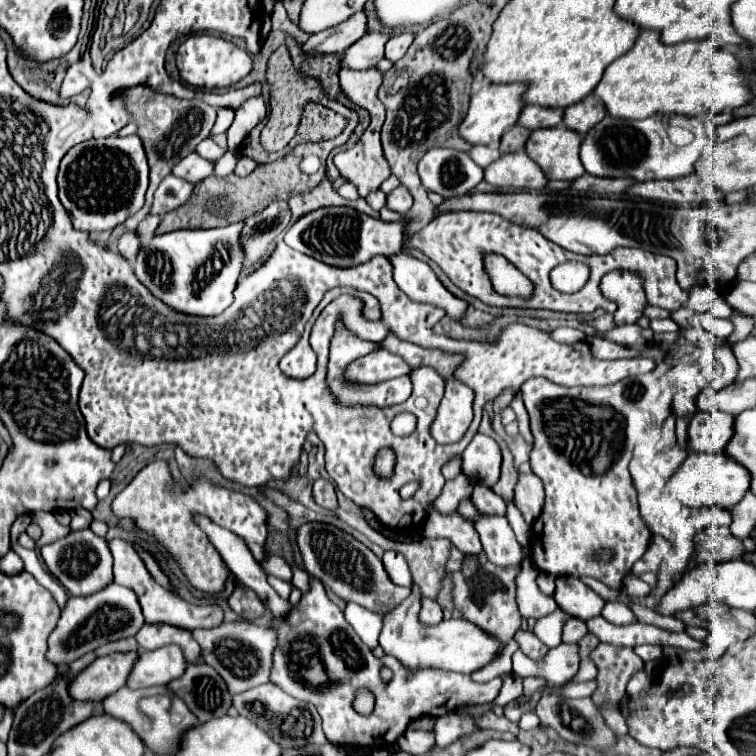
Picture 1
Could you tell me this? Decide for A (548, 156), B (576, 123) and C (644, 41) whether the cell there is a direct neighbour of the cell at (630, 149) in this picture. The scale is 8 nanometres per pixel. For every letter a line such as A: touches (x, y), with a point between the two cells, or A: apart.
A: touches (579, 157)
B: touches (594, 125)
C: touches (647, 117)

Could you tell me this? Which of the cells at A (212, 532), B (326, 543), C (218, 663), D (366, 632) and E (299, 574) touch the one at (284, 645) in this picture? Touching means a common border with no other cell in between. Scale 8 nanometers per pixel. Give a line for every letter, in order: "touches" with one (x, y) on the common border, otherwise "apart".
A: touches (284, 614)
B: touches (317, 578)
C: touches (271, 654)
D: touches (356, 632)
E: touches (307, 584)

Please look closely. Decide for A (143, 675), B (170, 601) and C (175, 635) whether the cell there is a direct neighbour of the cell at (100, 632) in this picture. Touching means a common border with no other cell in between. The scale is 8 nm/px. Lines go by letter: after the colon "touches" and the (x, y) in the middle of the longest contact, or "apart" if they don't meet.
A: apart
B: touches (137, 596)
C: touches (140, 629)

